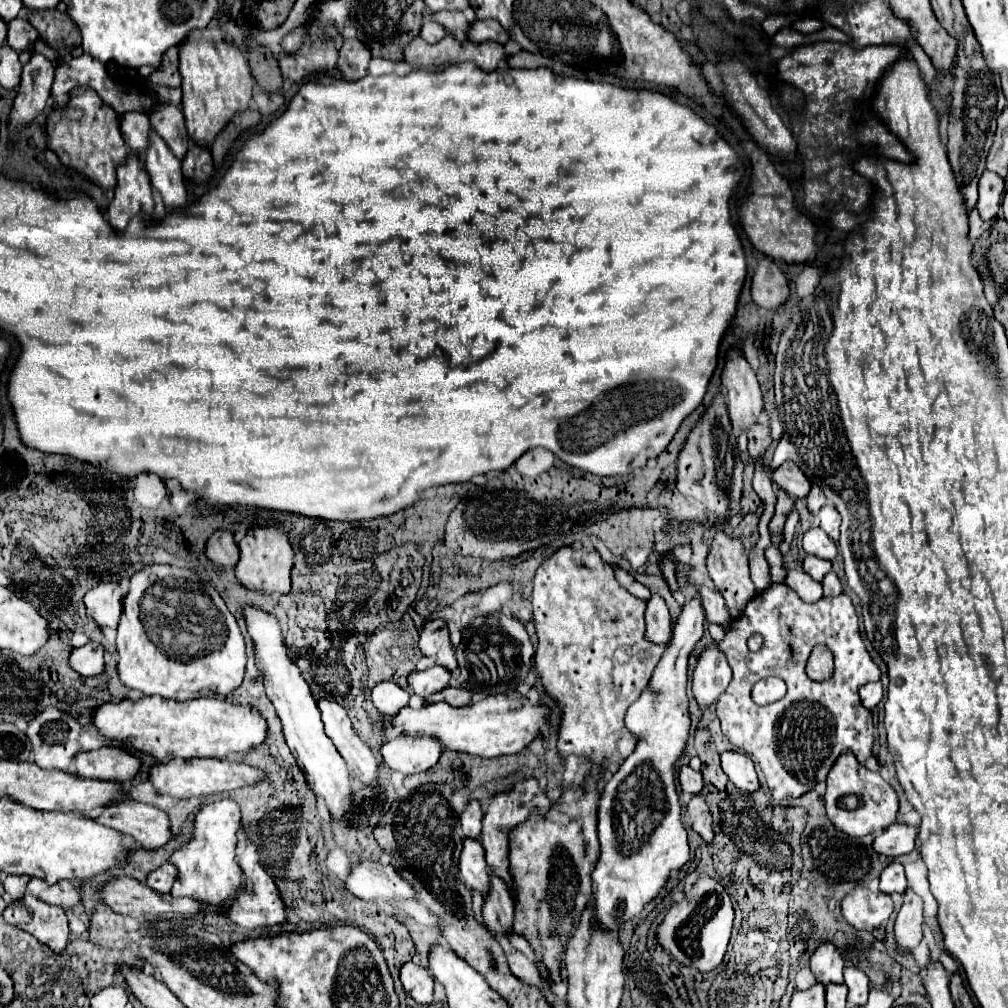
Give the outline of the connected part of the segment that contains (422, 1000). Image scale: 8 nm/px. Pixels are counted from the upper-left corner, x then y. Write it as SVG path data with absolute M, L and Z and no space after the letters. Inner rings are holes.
M407 962L401 966L401 982L413 1000L417 1000L419 1004L431 1004L435 978L429 968L419 966L415 962Z

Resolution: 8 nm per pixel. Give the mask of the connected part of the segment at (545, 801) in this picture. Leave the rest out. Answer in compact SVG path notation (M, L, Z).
M525 778L521 782L515 782L513 788L505 794L495 794L491 800L489 800L489 806L487 810L483 812L483 830L481 830L481 844L485 848L485 854L487 854L487 866L489 870L503 878L511 890L511 876L509 876L509 860L507 860L507 852L509 852L509 846L507 846L507 834L513 826L521 824L527 820L529 812L547 812L549 810L549 798L545 796L545 790L541 790L539 786L539 780L537 778Z

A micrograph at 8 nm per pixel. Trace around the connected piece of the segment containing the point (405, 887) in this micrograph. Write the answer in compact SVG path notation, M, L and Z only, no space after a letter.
M361 860L351 866L351 872L345 880L345 888L363 900L413 900L415 896L415 890L399 876L399 872L391 864L385 866L379 860Z

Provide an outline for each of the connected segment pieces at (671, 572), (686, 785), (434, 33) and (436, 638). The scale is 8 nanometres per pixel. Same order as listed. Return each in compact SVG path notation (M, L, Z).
M660 554L659 561L661 563L661 570L663 576L668 584L671 592L679 590L679 585L676 579L676 563L672 563L669 559L666 559L663 554Z
M683 766L683 768L679 770L679 784L681 784L683 794L699 794L701 788L703 788L701 772L695 772L693 768Z
M427 20L421 28L421 38L427 42L427 44L437 44L441 38L445 38L445 26L441 26L439 22L433 22L433 20Z
M441 620L427 622L423 626L423 630L419 632L419 636L421 636L419 638L419 648L421 648L423 656L435 658L435 662L443 668L449 668L449 672L455 678L457 662L455 662L455 656L453 656L453 646L449 642L447 626Z

